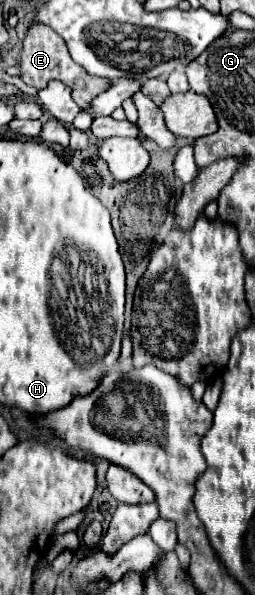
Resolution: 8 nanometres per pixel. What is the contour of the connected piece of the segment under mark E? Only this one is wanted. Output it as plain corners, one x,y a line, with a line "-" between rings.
32,23
30,29
26,31
26,37
22,41
22,49
18,53
18,65
20,69
20,79
34,87
34,89
44,89
48,87
48,83
52,79
60,79
62,83
68,83
68,87
72,89
72,99
78,103
80,109
90,109
92,99
96,95
100,95
102,91
108,91
112,87
110,79
100,79
94,75
88,75
70,55
68,55
68,47
64,47
64,41
60,39
60,35
56,35
56,31
52,31
50,27
40,27
40,23

